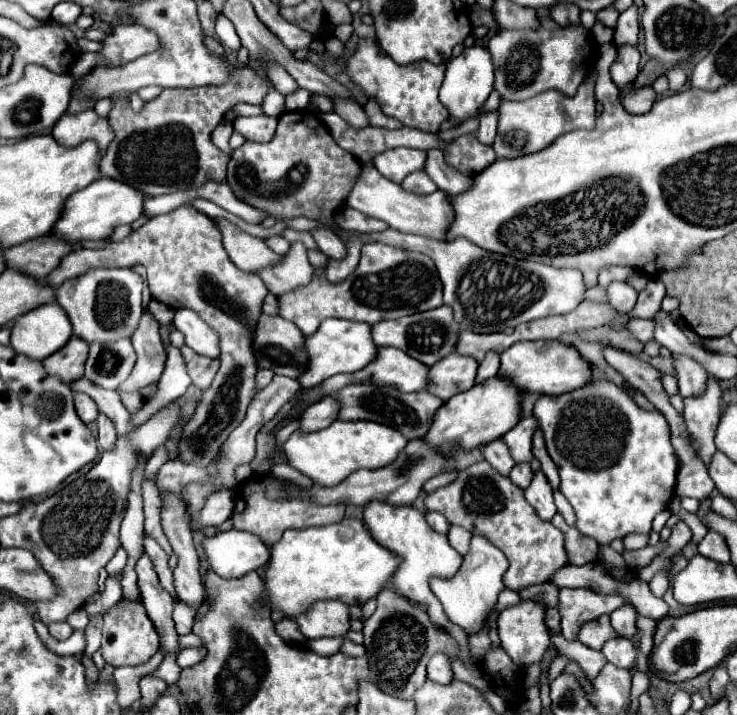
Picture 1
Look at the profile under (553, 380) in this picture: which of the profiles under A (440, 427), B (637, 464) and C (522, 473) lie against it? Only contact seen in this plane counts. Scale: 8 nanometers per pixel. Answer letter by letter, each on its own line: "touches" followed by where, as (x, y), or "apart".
A: touches (510, 382)
B: touches (571, 390)
C: apart

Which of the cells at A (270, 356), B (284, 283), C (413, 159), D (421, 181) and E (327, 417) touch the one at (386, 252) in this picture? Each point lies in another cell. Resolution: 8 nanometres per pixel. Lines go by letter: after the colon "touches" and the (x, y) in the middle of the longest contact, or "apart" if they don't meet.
A: touches (292, 322)
B: touches (299, 286)
C: apart
D: apart
E: apart

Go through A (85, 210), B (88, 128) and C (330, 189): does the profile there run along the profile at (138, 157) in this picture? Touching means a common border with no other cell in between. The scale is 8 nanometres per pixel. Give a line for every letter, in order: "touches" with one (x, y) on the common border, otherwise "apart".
A: touches (125, 183)
B: touches (112, 137)
C: touches (226, 168)

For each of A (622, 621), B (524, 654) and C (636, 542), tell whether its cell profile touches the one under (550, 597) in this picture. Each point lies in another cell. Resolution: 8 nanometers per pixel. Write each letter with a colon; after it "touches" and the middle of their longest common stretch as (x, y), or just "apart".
A: apart
B: touches (536, 599)
C: apart

